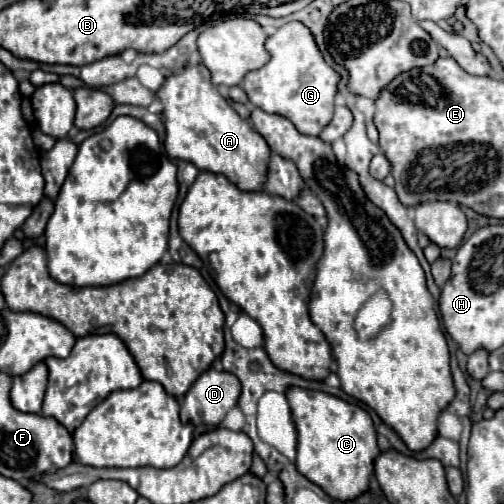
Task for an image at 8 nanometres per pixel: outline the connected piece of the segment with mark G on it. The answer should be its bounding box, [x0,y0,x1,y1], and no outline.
[243,22,341,136]

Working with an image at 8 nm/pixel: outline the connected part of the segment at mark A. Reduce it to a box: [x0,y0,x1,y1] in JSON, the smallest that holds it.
[157,64,271,192]

